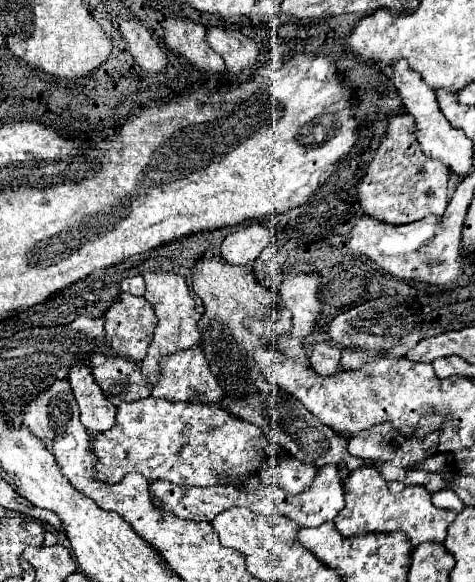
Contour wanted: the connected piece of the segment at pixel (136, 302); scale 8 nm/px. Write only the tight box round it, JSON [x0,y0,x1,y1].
[104,293,158,361]

